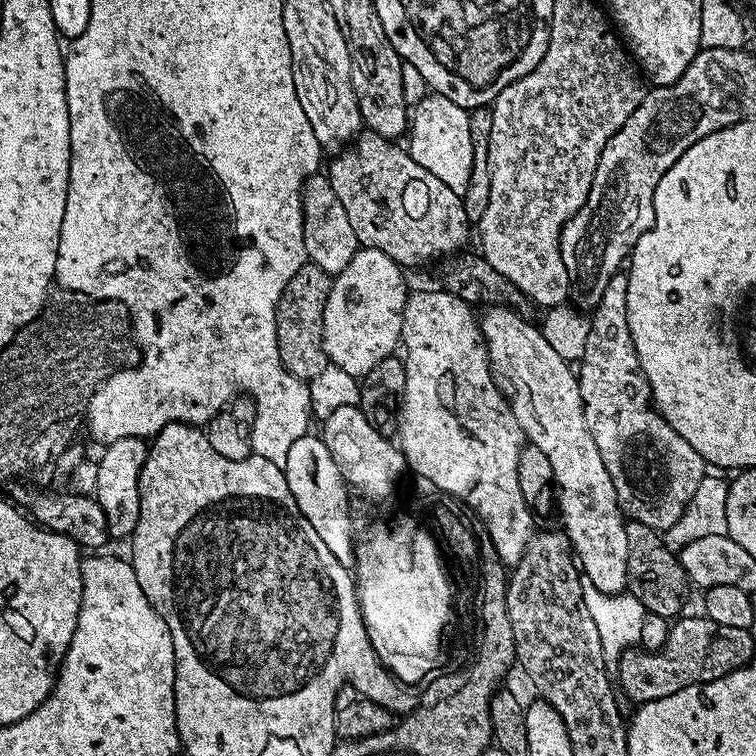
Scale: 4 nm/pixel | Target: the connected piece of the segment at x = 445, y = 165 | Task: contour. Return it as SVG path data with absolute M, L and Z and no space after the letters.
M435 94L423 96L411 113L410 137L412 136L412 141L407 141L406 144L414 162L418 162L418 166L426 166L426 170L430 170L430 174L434 174L434 178L446 182L446 186L450 186L450 190L461 194L466 190L466 182L470 180L470 166L472 165L472 143L470 142L470 118L468 114L469 109L450 102L450 98Z

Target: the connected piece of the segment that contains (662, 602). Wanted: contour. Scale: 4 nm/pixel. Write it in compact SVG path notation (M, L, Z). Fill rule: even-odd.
M637 520L626 523L628 543L628 588L634 598L644 607L645 613L665 618L676 618L685 611L690 581L686 570L680 565L680 557L669 547L659 531Z

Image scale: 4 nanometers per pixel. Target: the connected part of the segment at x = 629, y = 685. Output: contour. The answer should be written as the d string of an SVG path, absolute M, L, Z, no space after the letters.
M703 614L688 615L681 615L669 627L666 642L657 652L628 650L620 657L618 661L618 667L620 667L619 691L621 693L624 691L630 699L636 700L637 705L654 702L658 698L666 698L670 694L678 694L678 690L683 688L709 684L718 678L727 676L729 672L733 672L736 668L744 667L749 660L753 659L751 636L753 633L749 629L739 628L738 626L718 626L718 622L714 622Z

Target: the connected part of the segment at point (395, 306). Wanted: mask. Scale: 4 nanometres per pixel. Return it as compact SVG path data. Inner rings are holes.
M359 247L350 258L350 266L334 277L330 298L326 298L324 315L324 345L329 361L336 364L346 374L362 378L378 366L386 357L393 355L401 347L404 335L404 307L408 301L409 285L404 285L405 273L382 250Z

